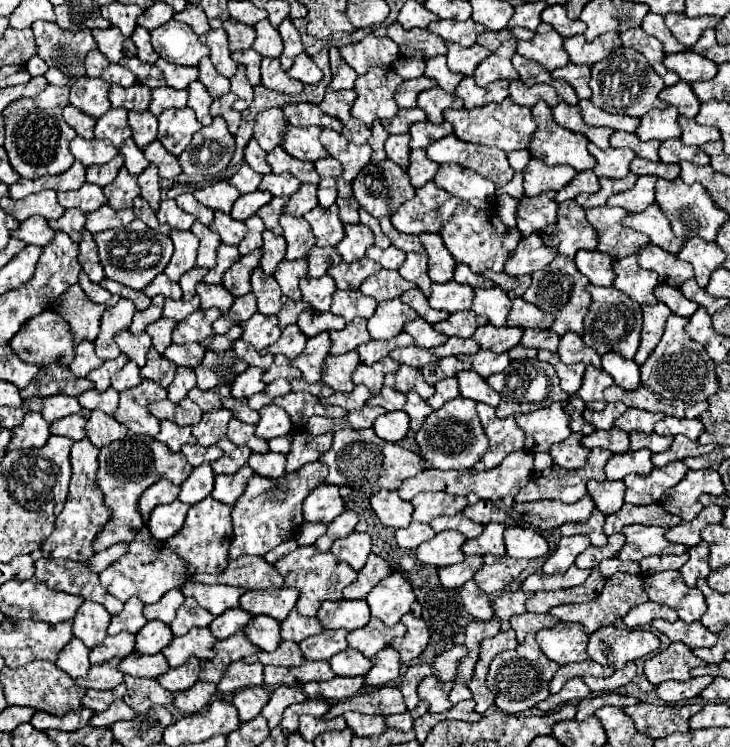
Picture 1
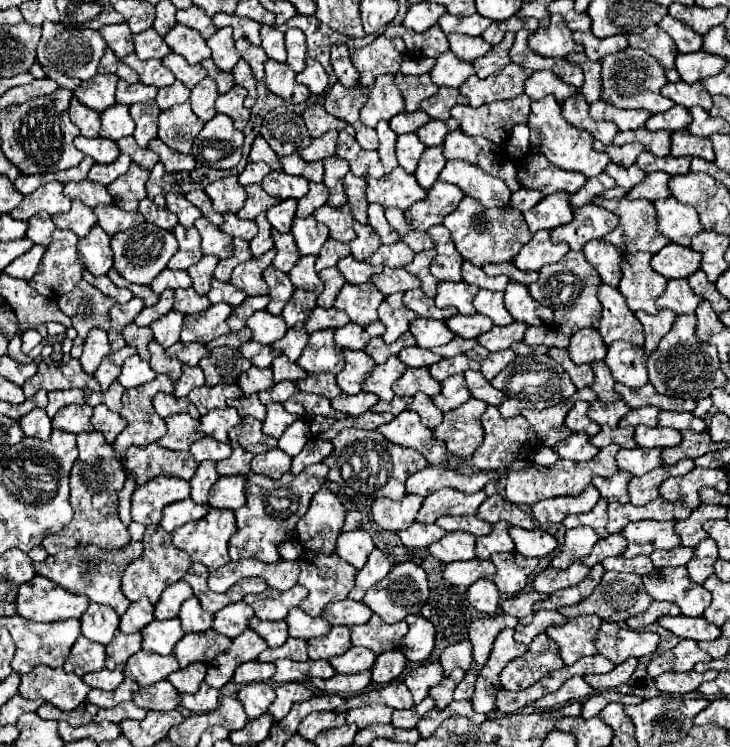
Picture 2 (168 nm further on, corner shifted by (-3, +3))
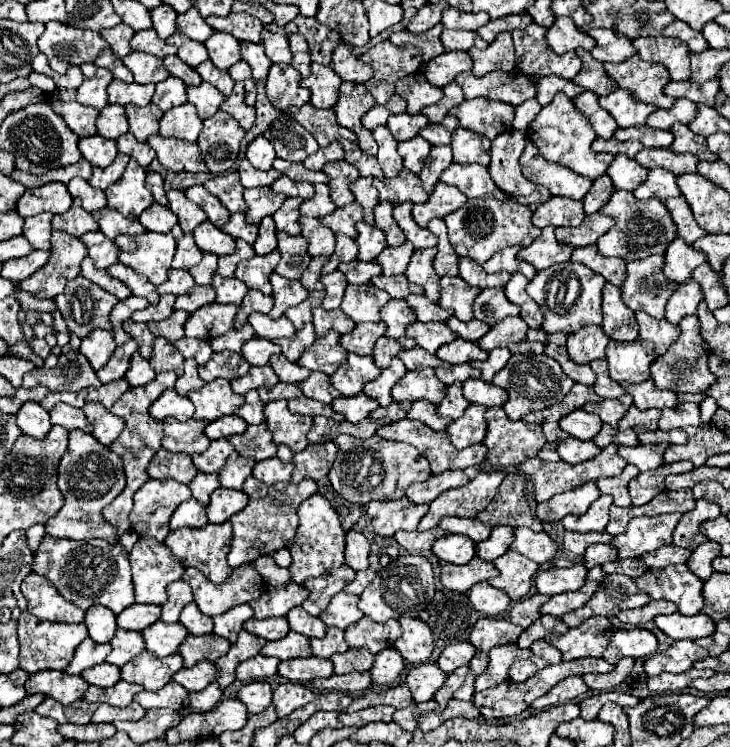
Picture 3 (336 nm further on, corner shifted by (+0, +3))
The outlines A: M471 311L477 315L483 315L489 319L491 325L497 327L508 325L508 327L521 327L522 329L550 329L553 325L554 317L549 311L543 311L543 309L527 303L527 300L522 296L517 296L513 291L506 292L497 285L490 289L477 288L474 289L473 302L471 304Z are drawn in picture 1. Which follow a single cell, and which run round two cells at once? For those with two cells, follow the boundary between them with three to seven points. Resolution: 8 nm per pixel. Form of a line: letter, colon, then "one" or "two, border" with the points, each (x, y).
A: two, border (507, 292), (506, 294), (511, 306), (505, 320), (506, 323)

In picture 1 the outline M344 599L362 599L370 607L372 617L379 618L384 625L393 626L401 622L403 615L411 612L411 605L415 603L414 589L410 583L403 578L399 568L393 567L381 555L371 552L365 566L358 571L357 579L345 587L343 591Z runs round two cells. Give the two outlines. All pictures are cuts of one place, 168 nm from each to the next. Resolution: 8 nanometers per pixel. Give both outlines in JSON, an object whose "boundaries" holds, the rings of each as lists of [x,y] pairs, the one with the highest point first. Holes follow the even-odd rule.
{"boundaries":[[[[371,552],[368,556],[365,566],[358,571],[357,579],[345,587],[343,591],[344,599],[365,600],[367,594],[379,585],[380,581],[388,577],[393,571],[393,565],[381,555]]],[[[395,568],[367,594],[364,601],[370,607],[372,617],[379,618],[384,625],[393,626],[411,612],[416,598],[410,583],[403,578],[400,569]]]]}

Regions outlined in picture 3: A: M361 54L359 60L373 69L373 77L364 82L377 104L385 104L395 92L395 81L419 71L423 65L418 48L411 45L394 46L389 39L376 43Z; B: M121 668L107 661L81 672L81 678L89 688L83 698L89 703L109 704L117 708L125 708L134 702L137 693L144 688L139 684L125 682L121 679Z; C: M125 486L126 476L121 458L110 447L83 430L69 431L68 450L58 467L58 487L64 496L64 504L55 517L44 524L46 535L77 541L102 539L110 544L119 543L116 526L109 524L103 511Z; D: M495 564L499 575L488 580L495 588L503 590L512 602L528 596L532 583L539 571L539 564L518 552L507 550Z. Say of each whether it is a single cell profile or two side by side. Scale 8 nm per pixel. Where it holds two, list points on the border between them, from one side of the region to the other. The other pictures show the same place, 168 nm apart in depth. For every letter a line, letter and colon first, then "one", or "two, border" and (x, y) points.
A: one
B: two, border (121, 679), (109, 687), (90, 685)
C: one
D: one

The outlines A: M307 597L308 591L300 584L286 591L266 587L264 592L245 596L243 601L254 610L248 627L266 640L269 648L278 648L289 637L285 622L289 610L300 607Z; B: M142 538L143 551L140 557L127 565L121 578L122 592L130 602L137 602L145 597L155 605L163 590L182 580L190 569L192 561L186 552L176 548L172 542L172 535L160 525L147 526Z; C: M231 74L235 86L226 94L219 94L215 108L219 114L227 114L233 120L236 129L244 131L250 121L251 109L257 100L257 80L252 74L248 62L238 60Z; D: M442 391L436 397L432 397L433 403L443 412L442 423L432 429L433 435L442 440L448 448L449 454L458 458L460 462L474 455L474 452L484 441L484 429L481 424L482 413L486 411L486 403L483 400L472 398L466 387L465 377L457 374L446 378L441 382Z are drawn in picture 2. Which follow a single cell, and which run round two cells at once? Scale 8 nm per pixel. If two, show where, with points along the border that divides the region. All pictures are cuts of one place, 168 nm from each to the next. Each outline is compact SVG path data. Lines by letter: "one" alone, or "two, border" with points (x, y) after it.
A: two, border (254, 615), (259, 619), (284, 620)
B: one
C: two, border (235, 85), (241, 85), (246, 90), (243, 105), (250, 109)
D: two, border (470, 396), (463, 403), (443, 413)

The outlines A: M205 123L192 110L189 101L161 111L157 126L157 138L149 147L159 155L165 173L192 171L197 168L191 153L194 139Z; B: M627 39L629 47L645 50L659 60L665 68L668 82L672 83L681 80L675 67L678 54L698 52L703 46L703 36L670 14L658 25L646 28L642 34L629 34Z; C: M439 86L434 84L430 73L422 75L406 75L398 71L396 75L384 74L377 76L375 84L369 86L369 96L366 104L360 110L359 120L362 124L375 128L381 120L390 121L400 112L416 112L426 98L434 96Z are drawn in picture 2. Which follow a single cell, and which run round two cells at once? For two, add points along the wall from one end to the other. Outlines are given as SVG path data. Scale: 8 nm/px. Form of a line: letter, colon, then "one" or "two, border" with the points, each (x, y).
A: two, border (157, 138), (159, 137), (174, 149), (184, 153), (191, 153)
B: two, border (656, 25), (661, 27), (671, 37), (675, 43), (675, 48), (679, 52)
C: two, border (394, 75), (393, 84), (402, 96), (405, 110)

